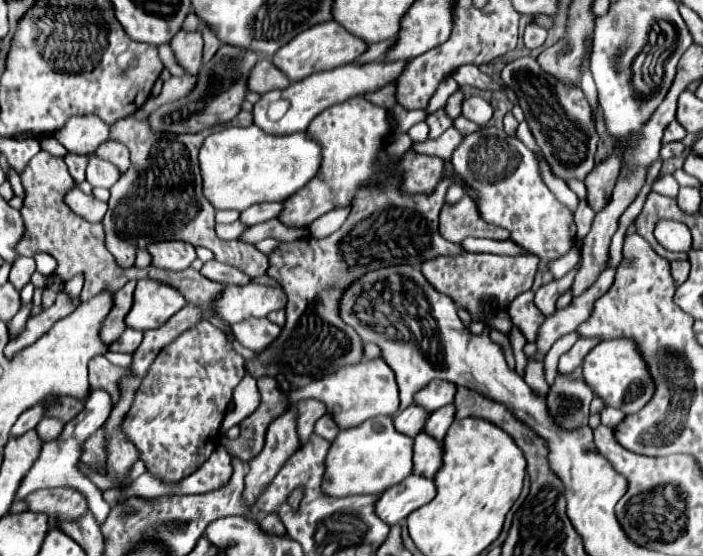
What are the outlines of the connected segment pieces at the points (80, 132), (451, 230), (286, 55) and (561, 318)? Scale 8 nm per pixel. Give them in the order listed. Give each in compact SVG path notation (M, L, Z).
M86 113L84 117L70 117L68 125L64 125L64 129L58 129L54 137L70 153L90 155L100 143L108 141L108 133L110 125L104 125L100 117L92 117L92 113Z
M464 195L456 205L444 205L440 221L442 237L452 243L460 243L466 237L486 237L496 241L504 241L510 237L506 229L482 221L474 201L468 195Z
M326 21L324 25L314 25L312 29L306 29L304 33L296 35L288 45L284 45L284 49L280 49L280 53L276 53L276 57L272 57L272 63L278 69L282 69L290 81L296 83L300 79L312 75L314 71L328 71L328 69L352 63L366 49L368 49L368 43L364 39L348 33L336 21Z
M616 269L604 271L598 277L598 281L592 285L592 289L584 291L580 297L574 297L566 309L556 311L552 317L548 317L544 321L544 325L540 327L540 333L538 333L538 341L536 341L538 353L534 357L538 357L542 361L556 339L560 339L568 331L578 329L578 325L590 317L596 299L600 299L612 287L614 273L616 273Z

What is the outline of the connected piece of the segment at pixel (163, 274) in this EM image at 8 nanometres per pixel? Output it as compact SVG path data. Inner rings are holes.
M38 153L28 163L28 167L24 169L22 185L26 189L24 207L20 211L22 219L24 219L24 237L16 245L18 255L34 257L40 251L52 255L58 263L54 275L58 275L62 281L70 281L74 275L82 273L84 275L84 287L80 291L82 301L92 299L96 293L100 293L106 287L112 287L112 289L118 291L130 279L158 279L158 281L164 281L164 283L180 289L182 295L190 303L198 303L202 307L208 305L212 301L212 297L218 297L220 291L224 289L224 285L208 281L206 277L202 277L192 267L188 267L184 271L176 271L176 273L156 269L154 265L146 267L146 269L138 269L134 265L132 267L120 267L116 263L116 259L104 247L104 227L102 227L102 223L90 223L90 221L82 219L80 215L76 215L64 203L66 193L72 191L76 187L76 183L72 181L72 177L68 173L68 167L66 167L62 157L52 157L50 153Z

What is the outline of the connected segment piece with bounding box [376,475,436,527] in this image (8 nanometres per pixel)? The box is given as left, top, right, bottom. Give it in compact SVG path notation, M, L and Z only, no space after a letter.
M410 475L400 485L386 489L376 501L376 513L390 527L404 521L412 511L430 503L436 495L436 485L432 479Z

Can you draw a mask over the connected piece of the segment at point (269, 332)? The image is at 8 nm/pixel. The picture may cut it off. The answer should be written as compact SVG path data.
M244 319L232 325L232 333L242 347L258 353L280 335L280 327L268 319Z

